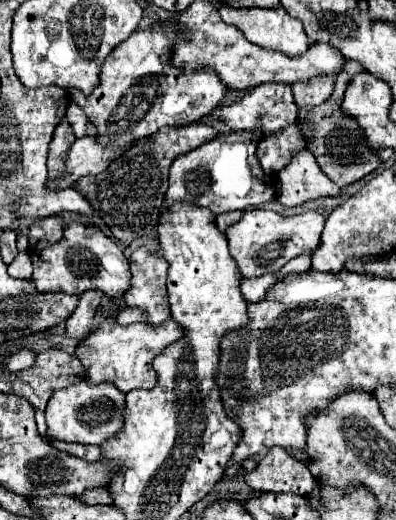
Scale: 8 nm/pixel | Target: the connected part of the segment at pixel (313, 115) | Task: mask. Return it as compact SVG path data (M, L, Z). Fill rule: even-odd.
M346 65L340 73L338 73L338 81L336 81L336 89L332 93L332 97L318 107L302 107L298 111L298 123L308 139L308 147L314 153L318 165L322 167L322 171L338 185L338 187L346 187L350 183L356 183L360 179L364 179L368 173L372 173L380 161L376 157L376 153L370 153L370 149L366 149L364 145L364 137L362 137L362 129L360 125L346 117L340 109L342 97L344 97L344 89L348 85L348 81L356 75L362 73L362 65Z

